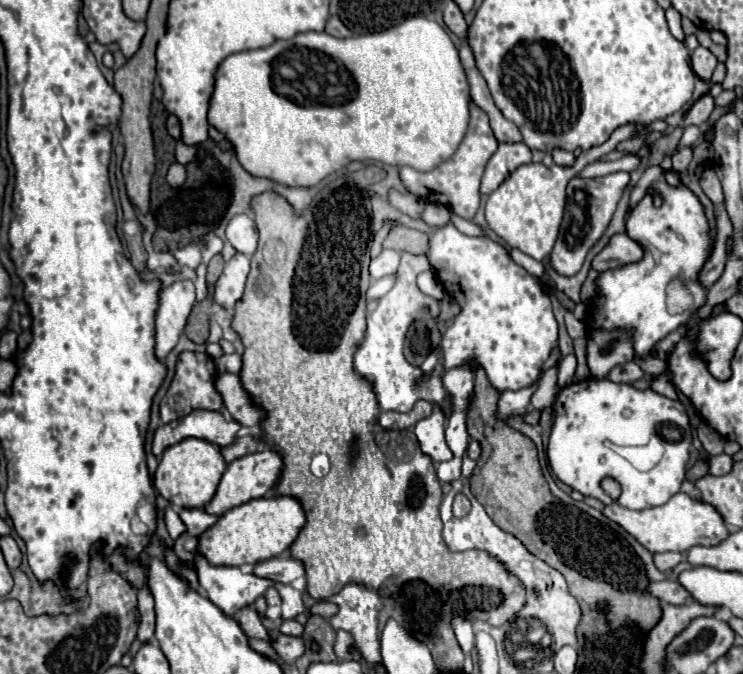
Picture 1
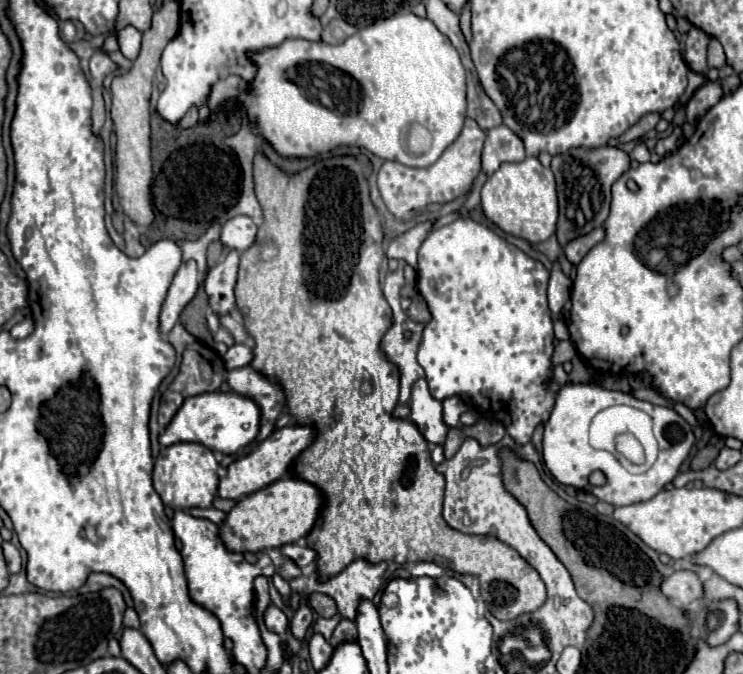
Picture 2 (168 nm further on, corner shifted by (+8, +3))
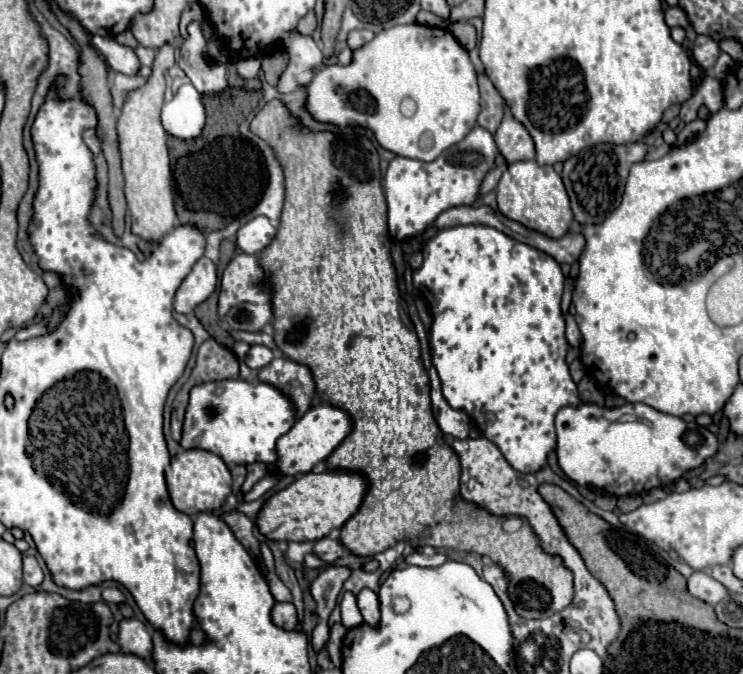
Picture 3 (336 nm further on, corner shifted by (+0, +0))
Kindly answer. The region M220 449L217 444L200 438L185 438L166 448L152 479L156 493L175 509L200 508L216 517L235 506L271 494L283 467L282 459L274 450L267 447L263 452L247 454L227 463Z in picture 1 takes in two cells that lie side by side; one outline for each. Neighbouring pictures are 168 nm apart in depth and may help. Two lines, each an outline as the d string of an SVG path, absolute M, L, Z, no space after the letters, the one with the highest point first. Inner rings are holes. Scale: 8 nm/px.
M185 438L178 444L166 448L152 479L156 493L170 502L175 509L201 509L206 506L214 497L221 476L227 468L227 462L224 461L220 449L217 444L200 438Z
M268 447L263 452L247 454L242 456L242 458L237 458L234 462L227 463L226 471L221 476L214 497L201 509L211 516L219 517L235 506L240 506L240 504L245 504L250 500L271 494L271 490L280 476L282 467L283 463L280 456Z

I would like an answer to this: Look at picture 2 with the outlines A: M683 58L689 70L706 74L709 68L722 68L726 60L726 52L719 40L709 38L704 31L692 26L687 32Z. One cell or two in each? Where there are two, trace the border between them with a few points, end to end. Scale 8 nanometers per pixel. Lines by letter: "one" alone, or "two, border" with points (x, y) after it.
A: two, border (709, 38), (706, 48), (706, 63), (709, 67)

